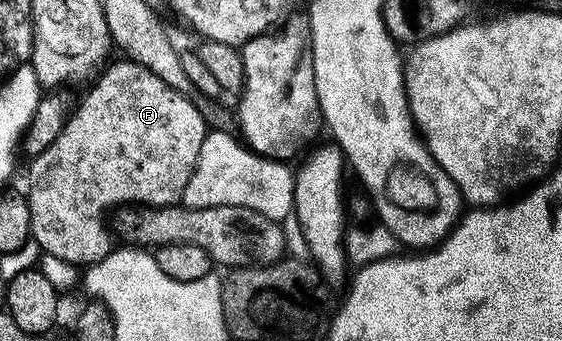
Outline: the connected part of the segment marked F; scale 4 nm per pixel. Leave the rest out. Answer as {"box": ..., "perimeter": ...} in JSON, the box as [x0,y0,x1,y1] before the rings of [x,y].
{"box":[25,61,208,268],"perimeter":[[[121,61],[114,63],[112,66],[107,65],[93,79],[93,82],[95,81],[94,87],[83,96],[82,103],[79,106],[77,103],[73,107],[70,117],[66,119],[64,128],[60,132],[60,136],[56,136],[56,140],[52,140],[52,144],[48,144],[48,148],[44,148],[44,152],[40,152],[40,156],[36,156],[29,163],[30,190],[27,189],[25,195],[26,203],[30,206],[30,236],[33,245],[38,245],[38,250],[41,253],[59,257],[60,260],[68,261],[77,268],[89,268],[94,263],[99,262],[101,258],[107,258],[110,255],[112,230],[108,225],[108,215],[115,208],[131,204],[140,206],[173,206],[181,203],[184,188],[188,184],[188,180],[196,168],[196,160],[200,156],[200,144],[204,144],[208,133],[206,117],[204,117],[197,105],[194,107],[193,97],[176,92],[176,88],[164,84],[164,80],[160,80],[160,76],[148,72],[148,68],[144,68],[139,62]]]}

